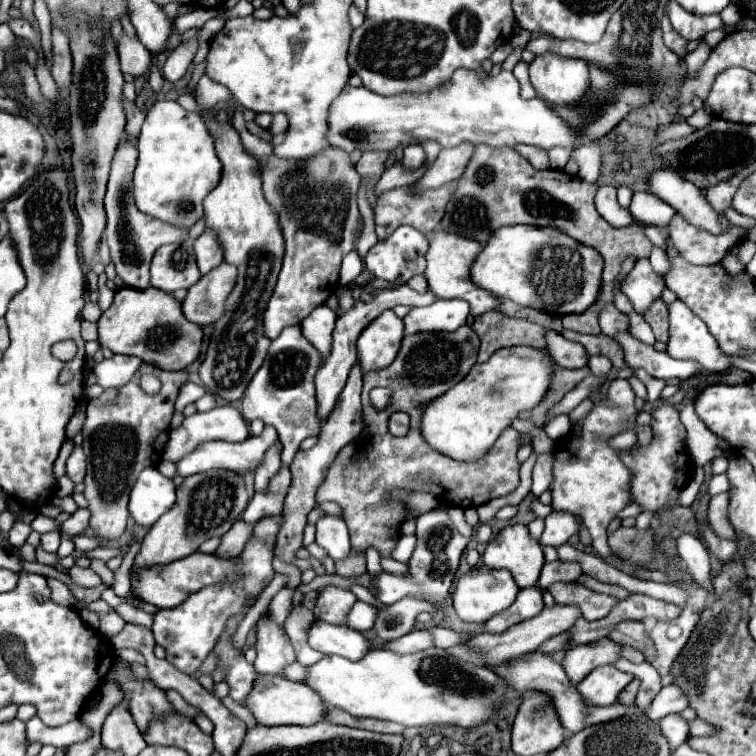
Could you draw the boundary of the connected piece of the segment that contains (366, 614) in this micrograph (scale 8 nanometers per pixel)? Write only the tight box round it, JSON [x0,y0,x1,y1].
[347,602,377,632]

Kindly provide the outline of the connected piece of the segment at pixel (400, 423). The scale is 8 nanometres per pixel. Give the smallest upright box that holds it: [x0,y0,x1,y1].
[389,412,409,436]

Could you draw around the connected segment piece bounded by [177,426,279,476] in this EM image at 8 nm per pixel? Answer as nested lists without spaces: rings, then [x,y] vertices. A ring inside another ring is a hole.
[[[265,426],[261,436],[251,436],[245,440],[245,444],[205,442],[195,452],[179,460],[177,470],[181,476],[201,474],[207,470],[229,470],[235,474],[247,474],[263,462],[265,452],[277,440],[277,432],[271,426]]]

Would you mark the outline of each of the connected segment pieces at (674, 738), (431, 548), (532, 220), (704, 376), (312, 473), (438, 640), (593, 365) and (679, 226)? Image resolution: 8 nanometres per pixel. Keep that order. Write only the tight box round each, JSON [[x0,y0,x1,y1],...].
[[661,714,689,750],[298,508,469,610],[437,146,653,334],[681,368,729,466],[275,364,363,562],[427,626,471,648],[589,356,611,374],[671,214,747,264]]

